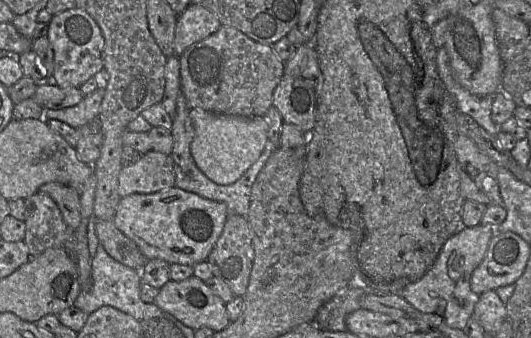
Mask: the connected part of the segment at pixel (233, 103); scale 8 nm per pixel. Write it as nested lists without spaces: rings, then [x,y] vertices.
[[[222,25],[205,39],[192,44],[178,56],[181,91],[189,108],[245,117],[264,116],[272,106],[273,92],[284,76],[285,61],[279,59],[271,45],[256,42],[238,29]]]

